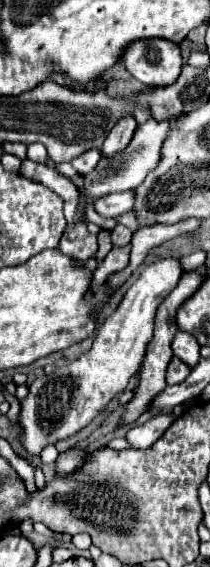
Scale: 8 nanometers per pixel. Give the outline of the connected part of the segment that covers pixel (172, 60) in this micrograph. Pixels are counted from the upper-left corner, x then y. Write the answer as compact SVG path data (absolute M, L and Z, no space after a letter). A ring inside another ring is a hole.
M139 39L123 49L121 65L141 83L167 87L175 83L183 61L177 43L167 39Z

